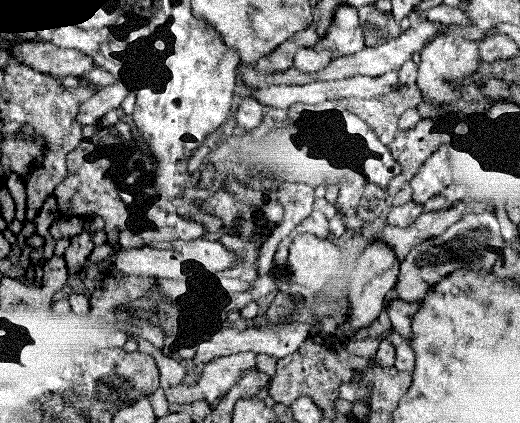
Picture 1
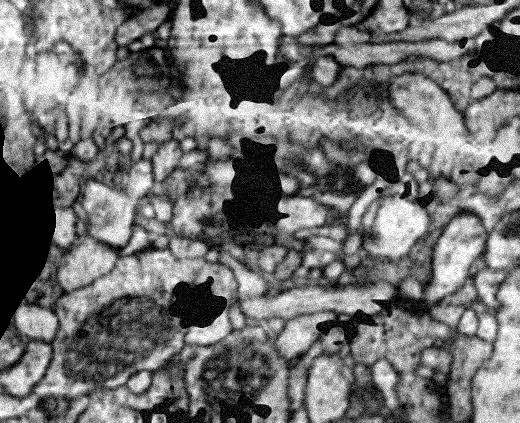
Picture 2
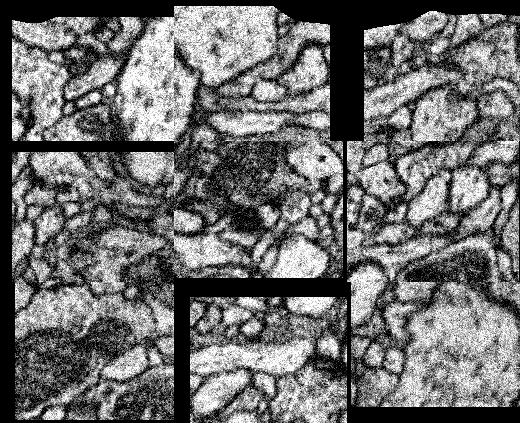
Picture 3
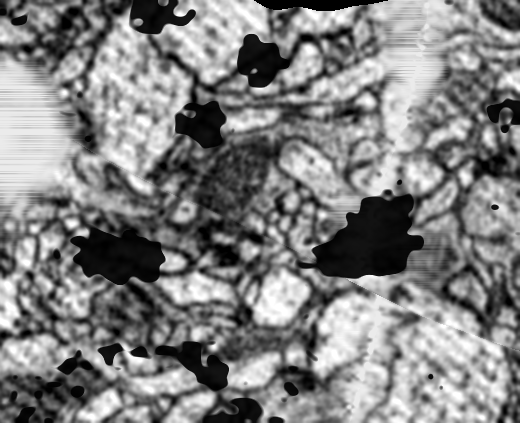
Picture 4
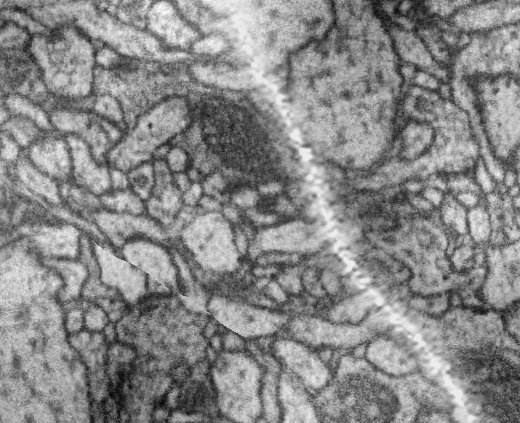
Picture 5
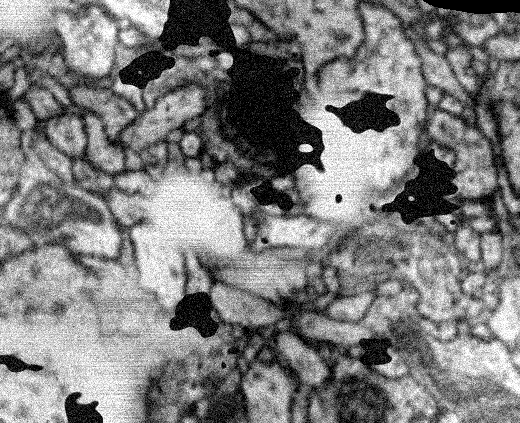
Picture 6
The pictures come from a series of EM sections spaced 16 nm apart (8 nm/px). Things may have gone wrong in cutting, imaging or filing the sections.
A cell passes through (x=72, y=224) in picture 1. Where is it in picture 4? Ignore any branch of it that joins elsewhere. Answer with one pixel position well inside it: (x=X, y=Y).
(x=42, y=211)

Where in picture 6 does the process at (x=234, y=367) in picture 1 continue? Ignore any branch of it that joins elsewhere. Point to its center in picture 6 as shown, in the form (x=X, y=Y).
(x=303, y=361)

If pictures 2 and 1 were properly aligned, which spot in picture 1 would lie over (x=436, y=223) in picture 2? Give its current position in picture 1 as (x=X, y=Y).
(x=347, y=258)

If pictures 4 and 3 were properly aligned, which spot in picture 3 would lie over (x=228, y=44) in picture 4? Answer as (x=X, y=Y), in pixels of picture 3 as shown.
(x=234, y=47)

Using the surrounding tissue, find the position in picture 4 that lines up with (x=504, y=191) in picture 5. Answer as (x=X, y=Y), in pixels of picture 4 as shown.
(x=1, y=217)

